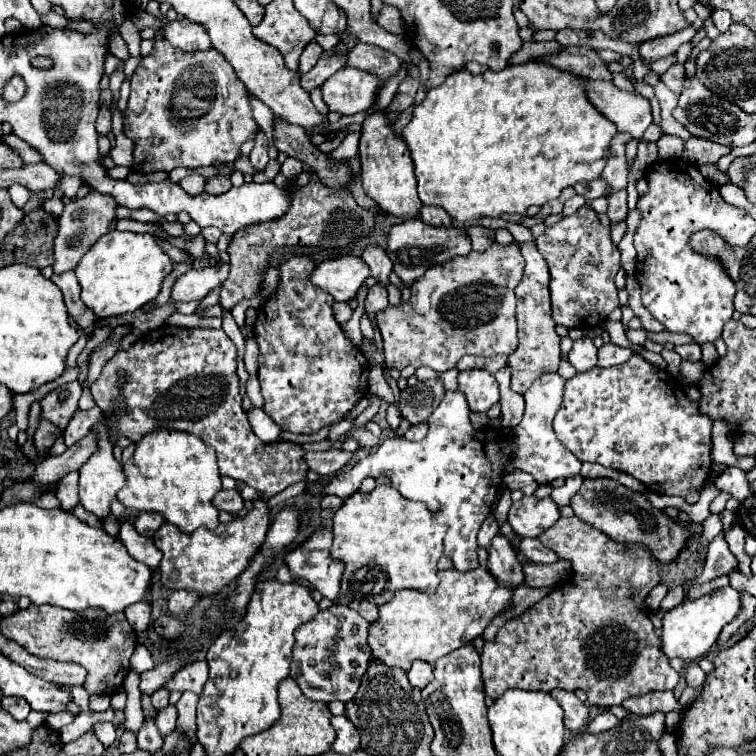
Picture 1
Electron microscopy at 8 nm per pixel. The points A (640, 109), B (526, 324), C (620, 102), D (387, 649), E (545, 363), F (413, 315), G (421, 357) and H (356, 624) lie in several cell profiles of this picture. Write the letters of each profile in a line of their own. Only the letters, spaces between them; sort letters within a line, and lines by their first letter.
A C
B E
D
F G
H

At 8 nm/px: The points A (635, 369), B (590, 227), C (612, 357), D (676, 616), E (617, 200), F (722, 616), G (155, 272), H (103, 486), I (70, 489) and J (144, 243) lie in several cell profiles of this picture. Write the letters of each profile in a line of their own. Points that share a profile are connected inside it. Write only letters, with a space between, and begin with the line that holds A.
A
B
C
D F
E
G J
H
I

